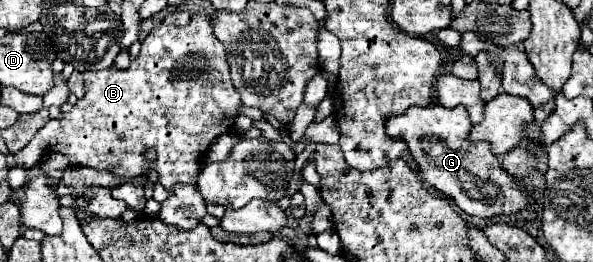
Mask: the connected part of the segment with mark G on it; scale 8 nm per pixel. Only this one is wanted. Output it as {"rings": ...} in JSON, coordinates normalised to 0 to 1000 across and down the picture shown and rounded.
{"rings":[[[727,397],[717,412],[690,412],[680,435],[653,443],[649,466],[649,504],[656,527],[686,542],[693,603],[707,634],[710,687],[754,756],[764,756],[767,786],[781,809],[831,832],[889,794],[889,748],[868,679],[845,641],[821,542],[791,542],[791,496],[794,458],[781,405],[750,412]]]}

